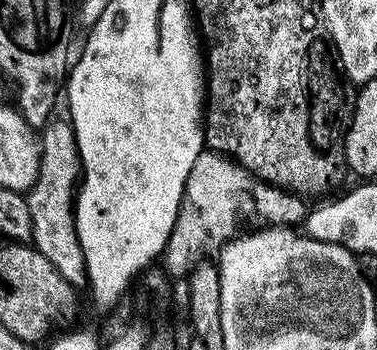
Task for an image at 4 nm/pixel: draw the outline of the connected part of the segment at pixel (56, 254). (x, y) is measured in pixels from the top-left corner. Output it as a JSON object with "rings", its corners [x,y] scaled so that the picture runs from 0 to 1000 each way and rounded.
{"rings":[[[170,337],[149,340],[130,340],[101,389],[106,483],[90,531],[69,551],[85,637],[80,686],[90,706],[133,743],[135,757],[154,771],[156,783],[175,794],[178,806],[212,817],[228,800],[218,703],[202,677],[202,609],[196,603],[196,563],[218,500],[212,443],[188,351]]]}

